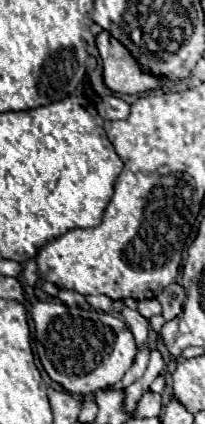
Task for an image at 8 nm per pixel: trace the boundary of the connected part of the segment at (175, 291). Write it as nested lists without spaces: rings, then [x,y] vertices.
[[[171,284],[169,288],[165,288],[165,292],[161,292],[161,296],[157,296],[157,300],[163,306],[161,316],[169,322],[181,312],[183,302],[185,302],[185,292],[183,292],[183,288],[179,284]]]

